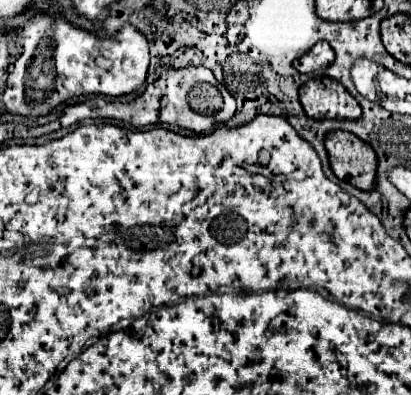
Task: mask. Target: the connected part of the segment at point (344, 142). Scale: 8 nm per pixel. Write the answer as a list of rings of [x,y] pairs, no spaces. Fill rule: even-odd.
[[[334,131],[326,135],[326,151],[334,175],[362,191],[372,191],[376,185],[376,153],[346,131]]]

